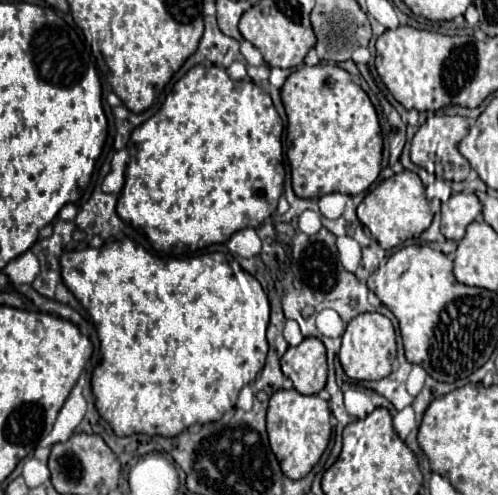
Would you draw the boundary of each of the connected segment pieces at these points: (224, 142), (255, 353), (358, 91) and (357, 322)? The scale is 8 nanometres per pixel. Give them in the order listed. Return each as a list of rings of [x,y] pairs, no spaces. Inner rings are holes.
[[[222,66],[190,68],[166,96],[162,108],[132,130],[128,142],[130,164],[116,212],[134,228],[142,228],[158,252],[182,256],[210,244],[226,242],[244,226],[258,228],[278,206],[284,184],[282,118],[272,98],[252,80],[234,82]]]
[[[124,238],[120,242],[104,244],[102,248],[84,248],[84,250],[68,252],[66,272],[64,272],[64,254],[62,254],[60,266],[62,266],[62,278],[66,278],[64,284],[72,290],[72,294],[78,298],[78,302],[88,310],[90,318],[94,320],[94,324],[98,328],[102,362],[92,374],[92,392],[96,396],[96,410],[112,426],[114,434],[120,434],[120,436],[130,436],[130,434],[154,436],[154,434],[160,434],[160,436],[170,438],[170,436],[180,434],[182,430],[186,430],[192,424],[204,424],[204,422],[220,420],[226,412],[230,412],[234,408],[238,392],[246,384],[250,384],[256,378],[256,374],[264,368],[264,360],[266,360],[266,354],[268,354],[266,328],[268,328],[268,320],[270,320],[271,307],[260,282],[252,274],[242,270],[236,260],[226,260],[224,254],[220,254],[220,252],[200,254],[200,256],[194,256],[194,258],[171,257],[163,259],[144,250],[134,240]]]
[[[336,64],[302,66],[284,82],[282,102],[288,116],[288,162],[292,188],[300,198],[322,198],[332,192],[362,194],[380,174],[382,136],[378,114],[368,94]]]
[[[374,312],[358,314],[348,322],[348,328],[342,336],[342,348],[340,348],[340,364],[348,378],[352,380],[382,380],[392,372],[392,362],[397,356],[396,334],[392,322]]]

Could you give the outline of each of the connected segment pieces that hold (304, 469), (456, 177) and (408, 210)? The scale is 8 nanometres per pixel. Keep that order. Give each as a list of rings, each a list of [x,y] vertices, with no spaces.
[[[278,390],[269,399],[266,428],[270,448],[276,454],[282,472],[292,478],[304,478],[328,448],[332,436],[328,402],[318,396],[304,396],[292,390]]]
[[[442,112],[428,116],[428,120],[418,128],[418,132],[412,140],[412,148],[410,148],[412,162],[416,166],[422,166],[429,173],[436,174],[438,178],[444,178],[444,180],[450,180],[450,182],[466,180],[466,176],[470,172],[470,164],[458,152],[458,144],[468,134],[468,130],[470,130],[470,124],[464,116],[450,116]]]
[[[404,170],[388,180],[382,180],[360,202],[358,220],[366,228],[370,228],[372,236],[378,240],[378,244],[384,250],[392,250],[392,248],[400,246],[404,240],[422,234],[432,222],[432,212],[430,212],[426,192],[424,192],[424,186],[422,186],[418,174]]]

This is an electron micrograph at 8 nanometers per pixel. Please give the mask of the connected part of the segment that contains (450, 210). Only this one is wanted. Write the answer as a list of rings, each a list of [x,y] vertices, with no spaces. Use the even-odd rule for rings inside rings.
[[[472,192],[452,194],[450,200],[442,204],[442,234],[454,242],[462,240],[466,226],[472,224],[480,212],[482,204],[476,194]]]

